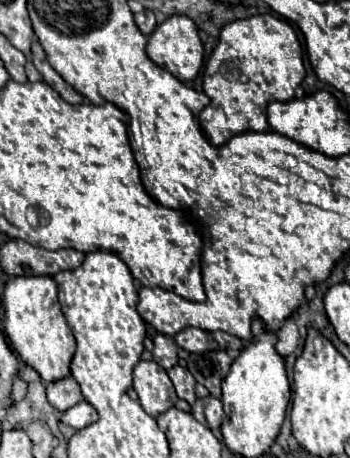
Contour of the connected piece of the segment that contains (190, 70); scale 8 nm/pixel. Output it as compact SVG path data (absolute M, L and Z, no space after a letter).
M170 16L170 18L166 18L166 22L162 22L154 30L154 34L150 36L146 52L152 58L152 62L156 62L158 66L168 70L170 74L174 74L182 82L192 80L200 72L202 60L204 60L204 46L202 46L202 40L198 36L198 28L188 16Z

